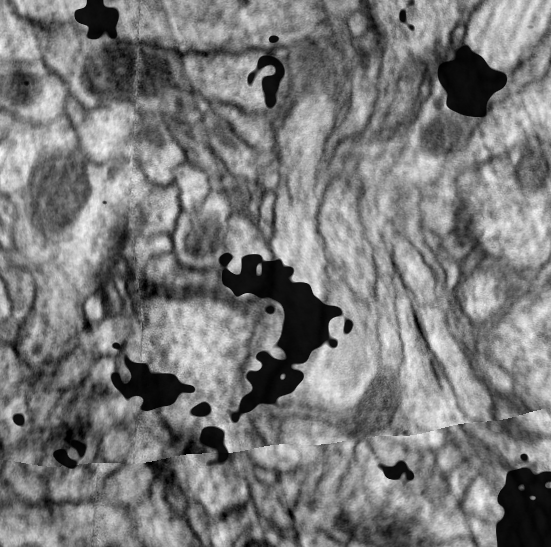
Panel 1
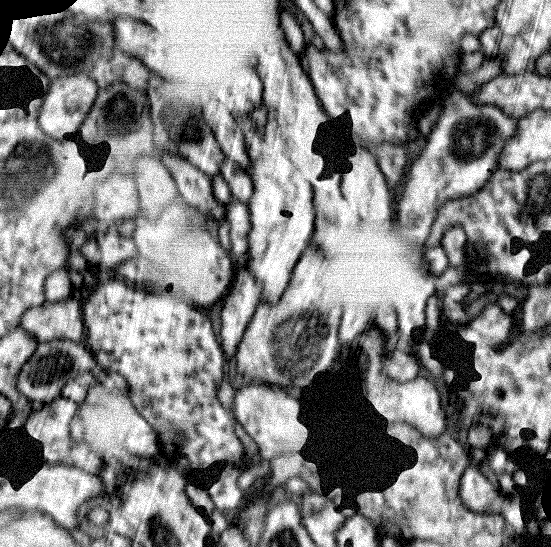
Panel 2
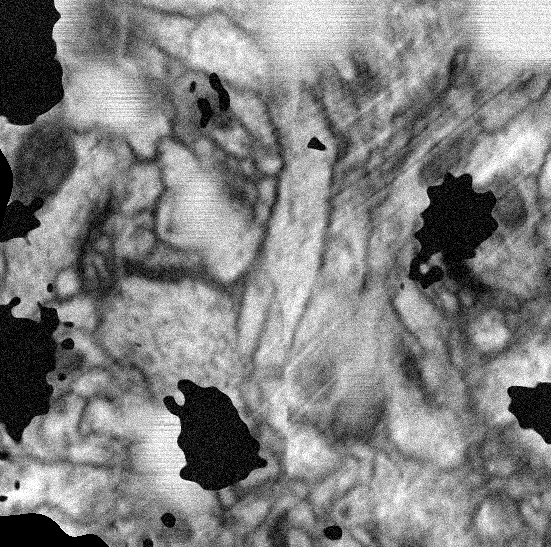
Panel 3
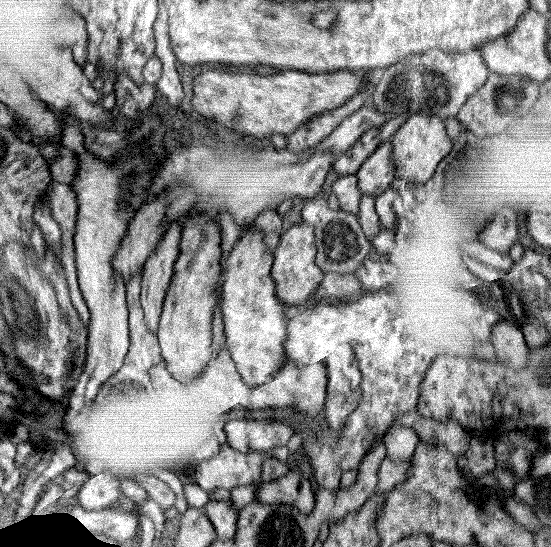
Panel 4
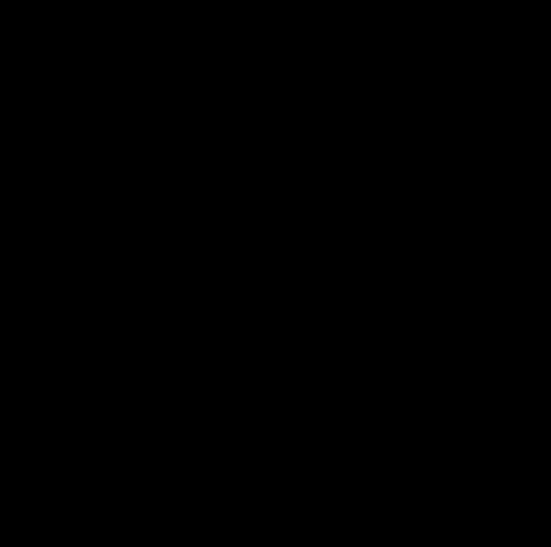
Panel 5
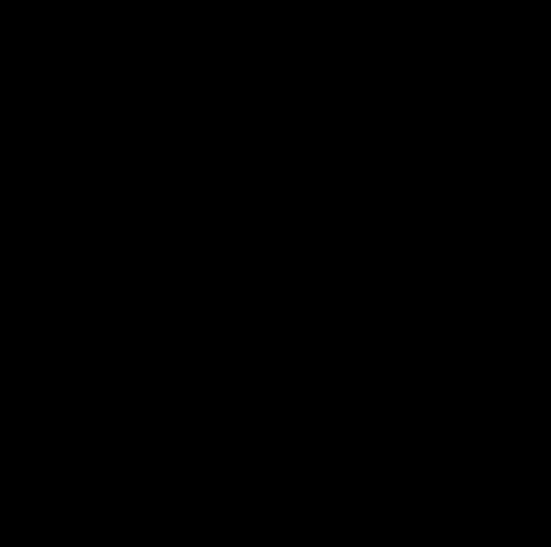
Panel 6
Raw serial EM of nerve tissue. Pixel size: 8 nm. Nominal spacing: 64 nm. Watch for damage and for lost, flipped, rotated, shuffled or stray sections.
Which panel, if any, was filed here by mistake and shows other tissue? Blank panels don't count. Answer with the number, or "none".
none

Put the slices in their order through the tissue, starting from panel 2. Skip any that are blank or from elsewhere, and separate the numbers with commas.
2, 3, 1, 4

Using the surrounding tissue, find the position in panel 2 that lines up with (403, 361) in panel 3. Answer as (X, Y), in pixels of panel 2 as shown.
(380, 333)

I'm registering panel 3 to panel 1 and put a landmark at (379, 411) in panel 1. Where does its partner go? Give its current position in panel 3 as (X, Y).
(355, 427)

